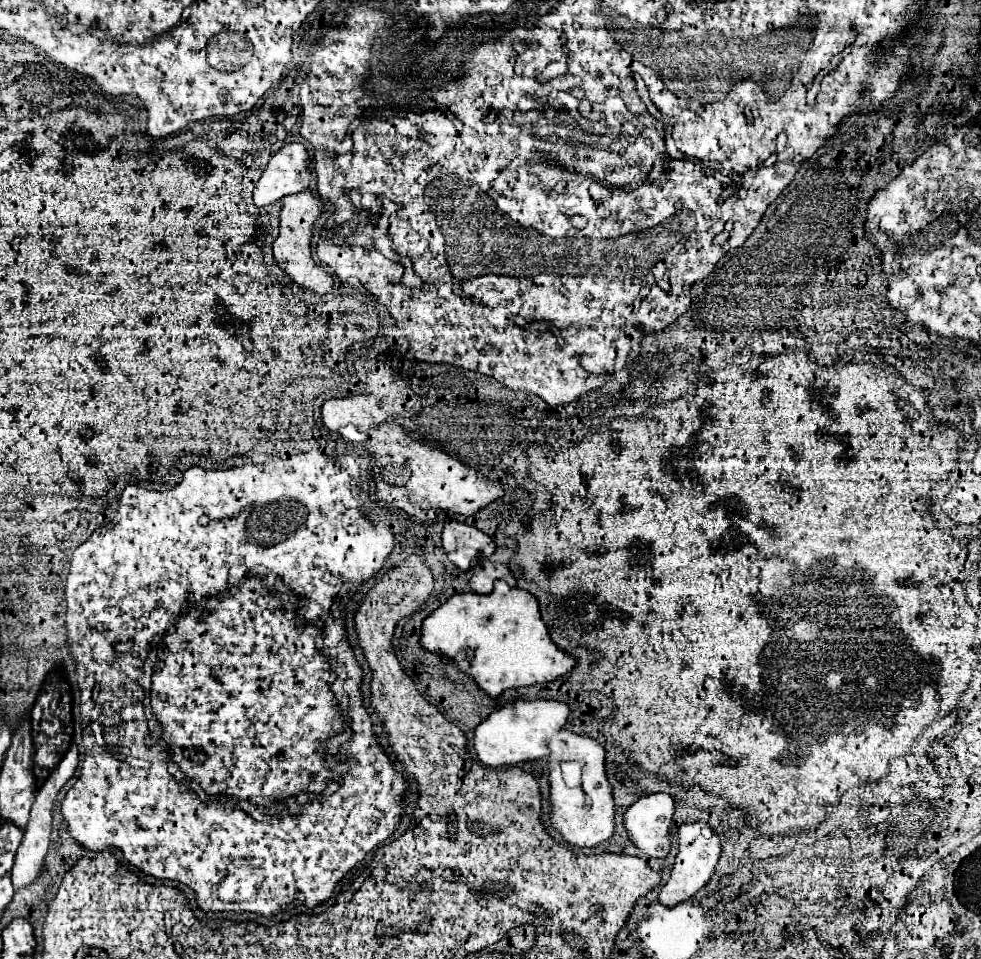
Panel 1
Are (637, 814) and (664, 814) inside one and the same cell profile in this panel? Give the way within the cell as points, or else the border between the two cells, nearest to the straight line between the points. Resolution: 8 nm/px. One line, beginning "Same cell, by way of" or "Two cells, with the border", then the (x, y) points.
Same cell, by way of (650, 813)

